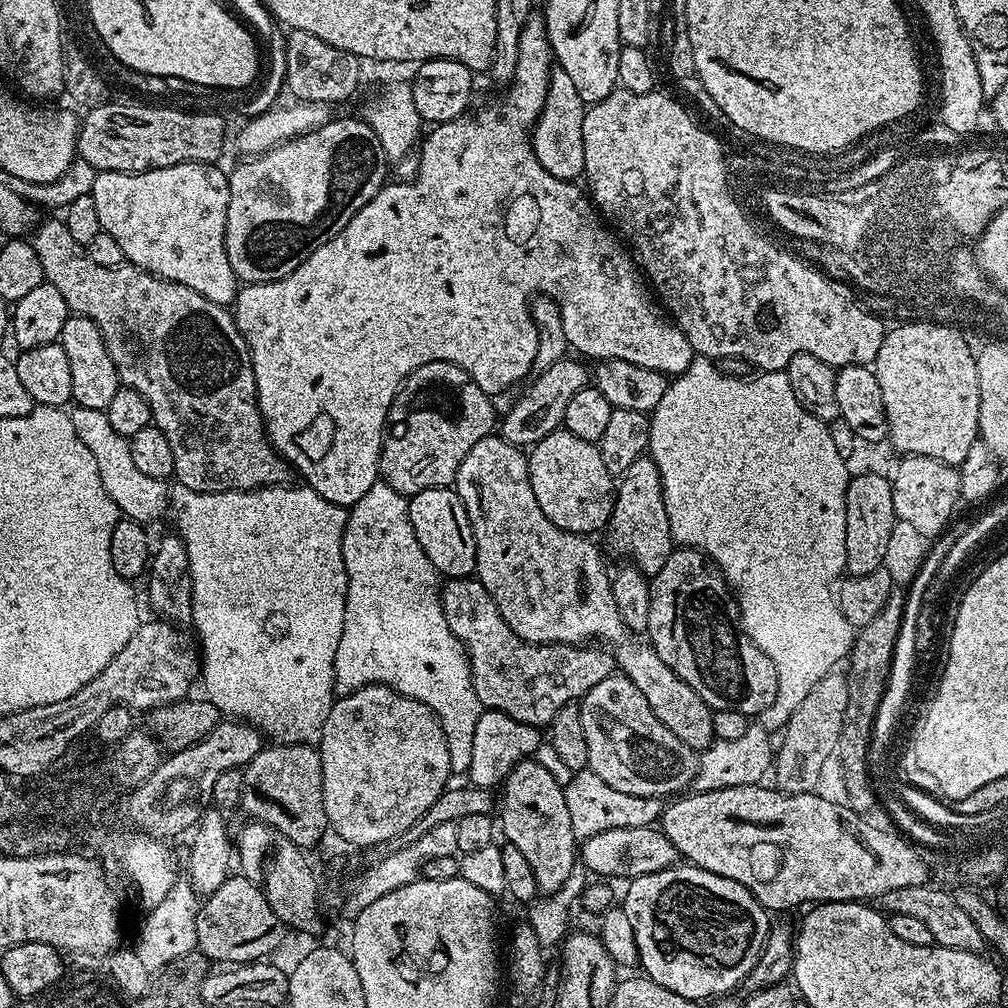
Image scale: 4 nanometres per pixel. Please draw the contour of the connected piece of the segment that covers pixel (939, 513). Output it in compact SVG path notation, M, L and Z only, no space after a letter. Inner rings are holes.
M904 456L901 464L896 468L896 476L891 477L892 493L894 494L894 510L897 520L910 522L919 533L936 538L945 531L948 519L952 516L952 511L956 508L956 503L961 503L960 494L960 473L953 465L943 464L934 458L925 456Z

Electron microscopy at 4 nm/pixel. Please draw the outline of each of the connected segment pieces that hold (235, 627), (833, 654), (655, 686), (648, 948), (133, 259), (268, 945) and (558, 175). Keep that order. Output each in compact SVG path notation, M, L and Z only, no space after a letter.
M179 482L170 488L170 508L176 511L176 528L188 551L188 565L192 579L191 627L196 627L199 647L202 649L202 680L206 699L225 717L253 724L269 741L278 744L319 745L326 718L334 703L334 654L338 654L338 642L342 642L342 626L346 614L346 590L348 575L342 558L342 538L348 521L348 509L339 508L334 502L326 502L315 490L307 486L269 486L253 488L250 492L195 492Z
M697 355L690 362L690 366L681 374L675 377L669 383L666 394L662 394L662 402L658 402L658 406L650 413L650 442L648 443L647 455L651 456L652 460L658 466L660 477L662 478L662 494L666 502L666 518L670 522L670 534L672 535L673 545L682 548L696 548L700 552L708 555L709 560L716 565L720 570L721 576L724 577L724 583L728 585L731 593L736 598L736 604L740 607L740 615L738 617L739 627L746 635L754 642L754 646L758 646L758 650L762 650L762 654L766 654L766 658L770 658L770 662L774 662L774 674L778 674L778 694L774 698L774 702L766 710L762 710L758 717L758 723L771 734L779 733L790 722L790 714L794 714L794 710L798 710L798 706L806 699L806 694L810 694L810 690L814 690L814 686L818 686L818 682L822 682L822 678L826 678L833 671L832 668L836 663L843 661L849 655L852 649L854 639L854 629L850 622L846 622L846 618L842 614L837 597L834 595L834 585L845 575L846 572L846 490L848 489L848 481L850 479L849 461L842 458L842 454L838 454L837 448L834 446L834 441L830 438L830 430L825 421L814 418L814 414L810 414L810 410L806 410L802 406L802 402L798 402L798 398L794 398L794 389L790 387L790 378L787 371L783 372L760 372L756 374L753 380L743 380L740 376L723 376L717 365L713 363L707 356Z
M499 434L482 438L482 442L474 442L470 454L466 454L466 458L462 458L462 466L458 466L454 487L466 506L466 514L470 518L470 526L474 530L474 542L476 543L475 579L479 580L480 585L487 590L488 597L494 602L494 606L498 606L498 610L504 621L510 626L510 630L514 630L514 634L518 634L518 638L522 638L531 644L579 644L584 646L589 642L599 642L601 645L607 646L614 657L615 667L623 675L628 676L630 682L634 682L634 686L638 686L638 690L642 690L642 694L646 694L646 702L650 702L650 710L654 710L658 722L662 722L662 726L666 726L668 731L673 732L679 740L686 742L686 746L690 746L694 750L708 748L714 740L712 734L713 709L709 708L706 702L702 702L702 698L698 698L698 694L694 694L694 690L690 690L690 686L686 686L686 682L682 682L682 678L678 678L678 674L674 674L674 670L670 670L670 666L666 666L666 662L662 662L662 658L658 658L658 654L652 648L651 643L645 642L639 635L629 632L628 627L622 622L622 618L618 618L618 606L614 606L610 572L604 569L604 560L600 557L599 550L588 541L591 539L587 535L562 530L558 526L554 526L554 522L550 522L550 518L546 518L546 514L542 514L542 506L538 506L538 498L534 498L534 490L530 486L527 455L517 445L511 444L510 441Z
M680 867L640 876L627 885L625 896L623 893L622 907L626 918L630 918L630 926L634 926L634 942L638 942L639 967L649 980L666 986L666 990L674 994L682 994L687 1000L703 1002L727 997L747 981L756 965L768 937L770 913L752 897L746 886L701 868Z
M179 164L169 168L152 168L148 172L96 172L93 175L90 195L94 198L94 207L98 209L98 222L103 232L110 234L118 246L122 246L122 254L125 261L131 267L141 268L152 276L161 276L163 280L169 280L182 286L190 286L190 290L198 290L210 302L215 304L231 305L236 299L238 281L234 270L228 261L226 246L224 245L224 227L226 226L226 210L230 202L230 186L228 185L228 172L220 169L216 164Z
M243 874L229 875L228 880L201 903L196 929L197 949L209 961L216 963L217 960L220 966L251 964L271 957L271 952L283 942L286 933L286 925L274 910L270 910L270 902L266 902L264 889Z
M559 66L553 67L548 79L546 102L540 111L540 117L532 129L532 153L542 162L546 170L556 180L576 182L584 175L584 147L582 146L582 122L586 105L578 96L577 88L566 71Z

